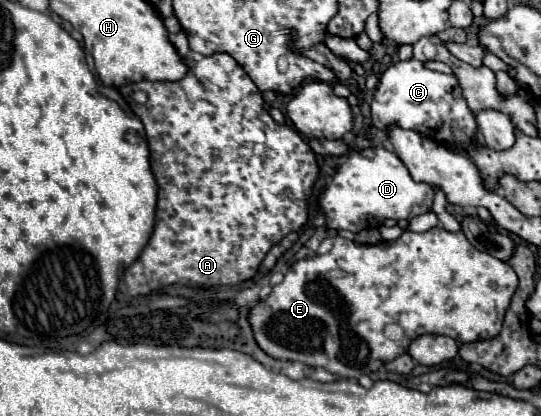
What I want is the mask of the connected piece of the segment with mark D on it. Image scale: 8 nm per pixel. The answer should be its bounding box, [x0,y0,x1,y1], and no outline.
[319,146,433,232]

